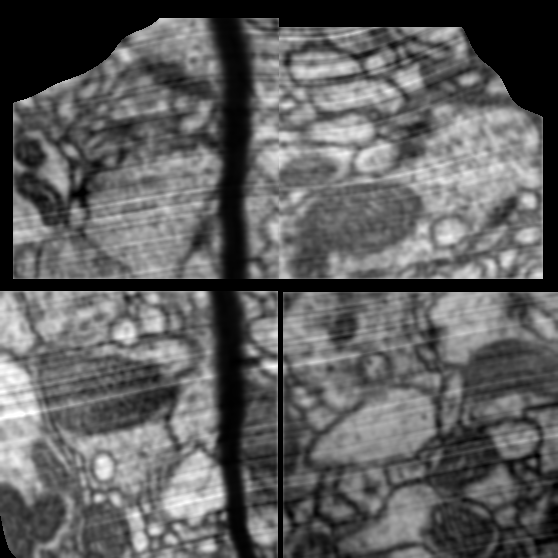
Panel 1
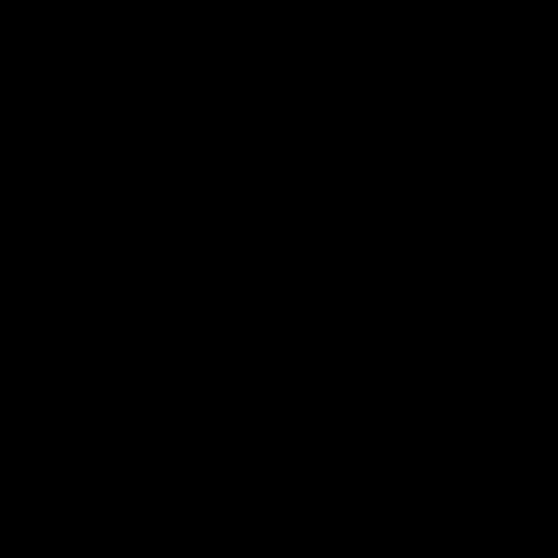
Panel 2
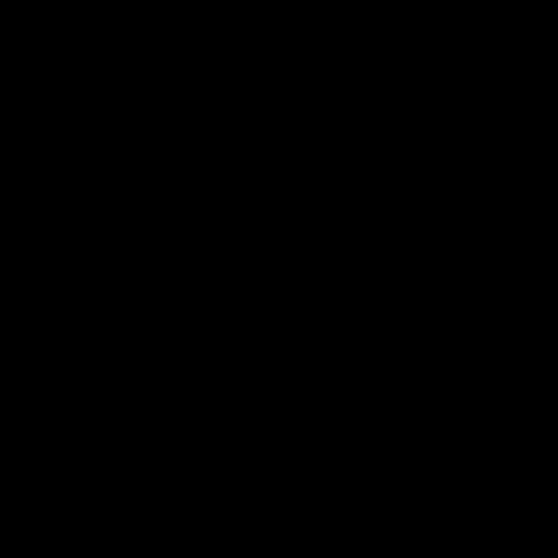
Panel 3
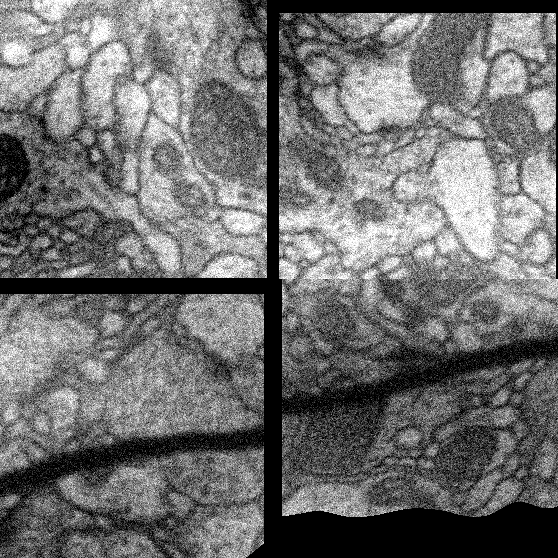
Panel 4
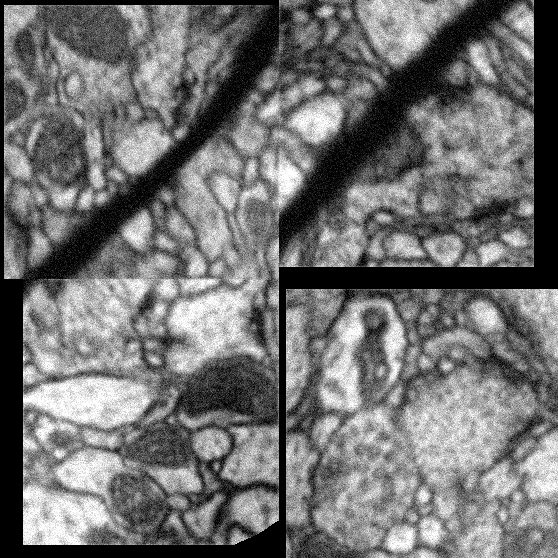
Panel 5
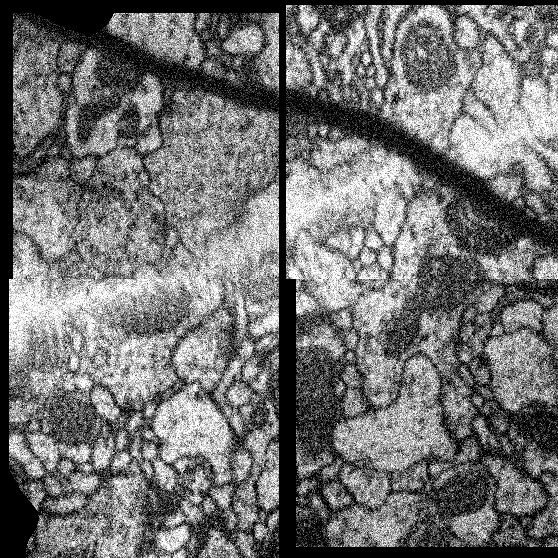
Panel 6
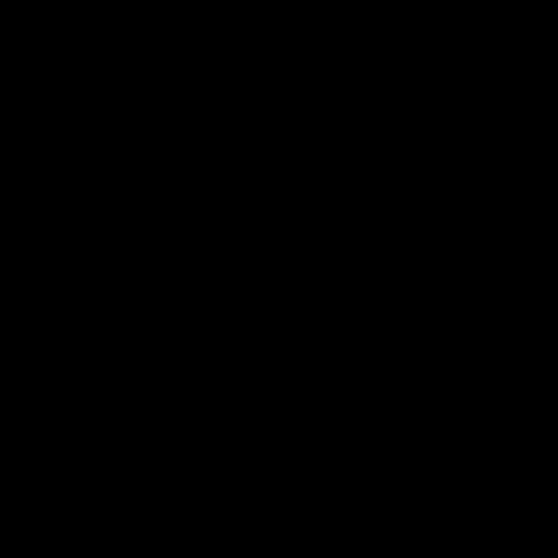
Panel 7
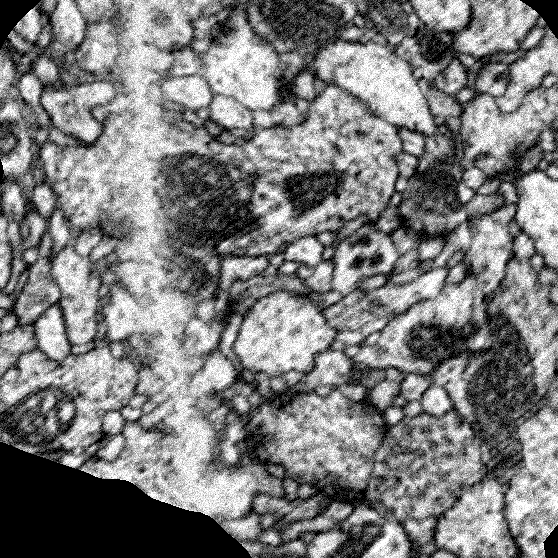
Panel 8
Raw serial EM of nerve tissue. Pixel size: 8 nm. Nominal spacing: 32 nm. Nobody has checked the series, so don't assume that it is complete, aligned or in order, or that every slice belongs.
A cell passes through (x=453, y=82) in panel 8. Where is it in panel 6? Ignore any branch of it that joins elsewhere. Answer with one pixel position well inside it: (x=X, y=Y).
(x=336, y=498)

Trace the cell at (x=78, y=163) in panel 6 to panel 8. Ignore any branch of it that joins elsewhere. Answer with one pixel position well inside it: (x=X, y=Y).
(x=419, y=532)

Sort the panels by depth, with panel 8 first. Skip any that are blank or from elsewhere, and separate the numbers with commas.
8, 5, 1, 4, 6

